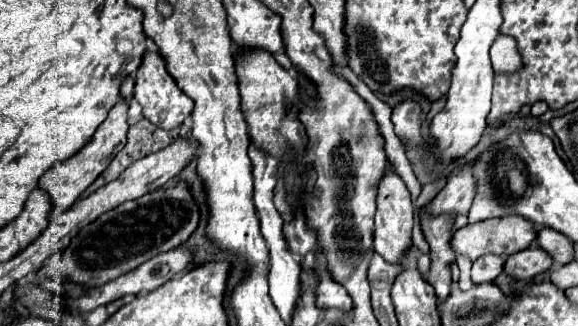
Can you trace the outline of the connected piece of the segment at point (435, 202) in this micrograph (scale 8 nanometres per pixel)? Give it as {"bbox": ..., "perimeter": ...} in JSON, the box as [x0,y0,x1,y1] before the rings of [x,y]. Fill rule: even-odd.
{"bbox":[429,171,475,215],"perimeter":[[[467,171],[453,175],[447,185],[431,199],[429,211],[431,215],[467,215],[471,207],[471,199],[475,195],[475,181]]]}

